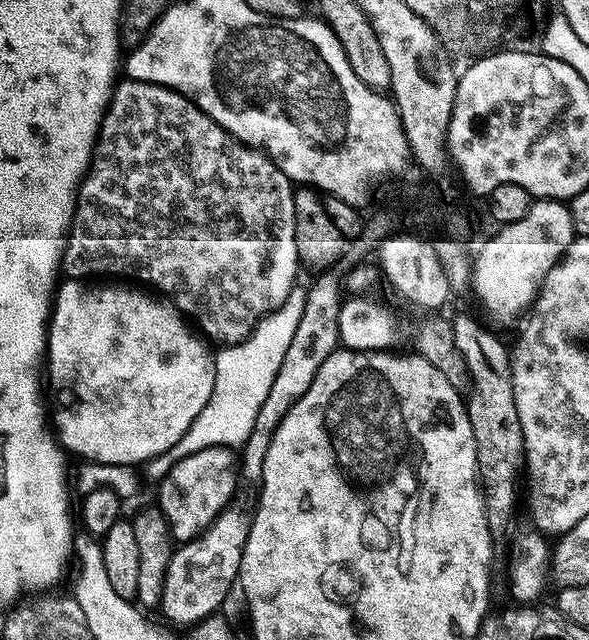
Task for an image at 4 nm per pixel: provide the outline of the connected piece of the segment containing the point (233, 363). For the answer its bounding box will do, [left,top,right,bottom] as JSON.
[143,289,305,481]

